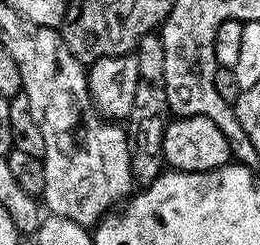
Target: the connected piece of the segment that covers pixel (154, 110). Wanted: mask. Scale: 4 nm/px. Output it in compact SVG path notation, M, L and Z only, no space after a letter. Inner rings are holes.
M160 33L143 36L135 53L139 60L139 84L135 87L135 100L131 104L127 119L127 134L131 139L129 159L133 169L133 181L138 187L144 188L150 186L163 173L161 137L171 121L171 111L167 104L167 84L163 80L163 44Z

